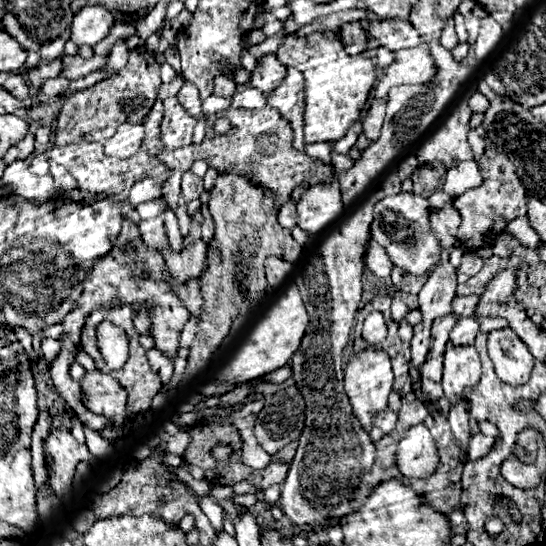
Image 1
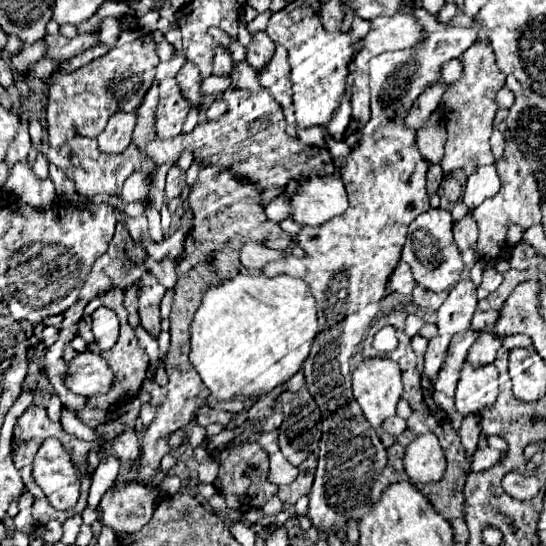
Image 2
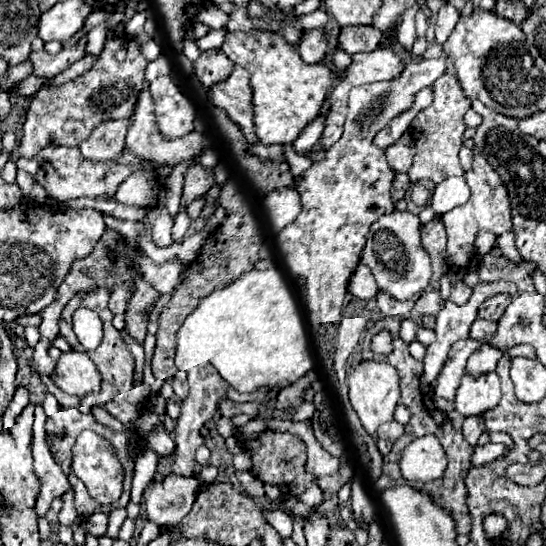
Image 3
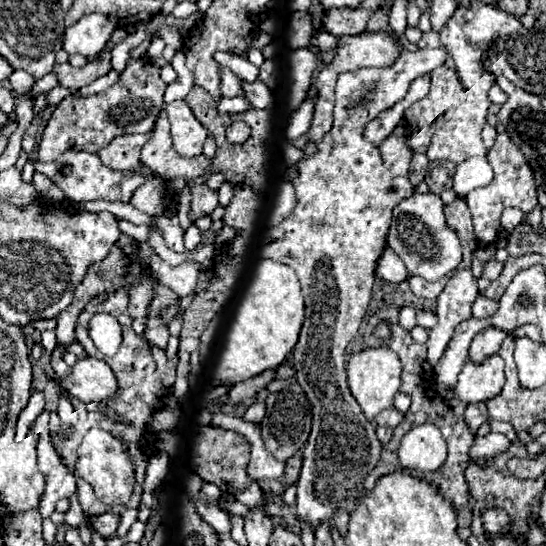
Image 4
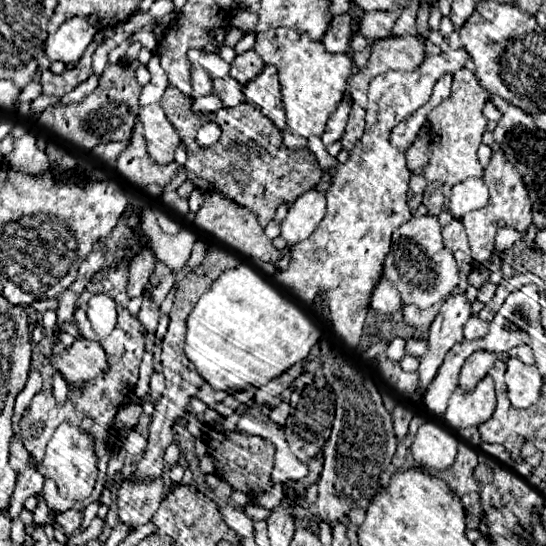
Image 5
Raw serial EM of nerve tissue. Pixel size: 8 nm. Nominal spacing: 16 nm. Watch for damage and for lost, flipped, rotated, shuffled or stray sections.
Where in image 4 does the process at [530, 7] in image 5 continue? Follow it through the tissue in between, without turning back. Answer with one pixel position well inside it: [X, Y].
[511, 3]

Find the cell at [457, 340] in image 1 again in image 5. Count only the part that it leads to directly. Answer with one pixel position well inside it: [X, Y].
[477, 365]

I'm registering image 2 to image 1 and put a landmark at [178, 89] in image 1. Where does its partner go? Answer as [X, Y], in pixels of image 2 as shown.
[178, 69]

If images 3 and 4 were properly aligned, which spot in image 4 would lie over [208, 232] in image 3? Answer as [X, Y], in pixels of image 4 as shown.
[219, 244]

